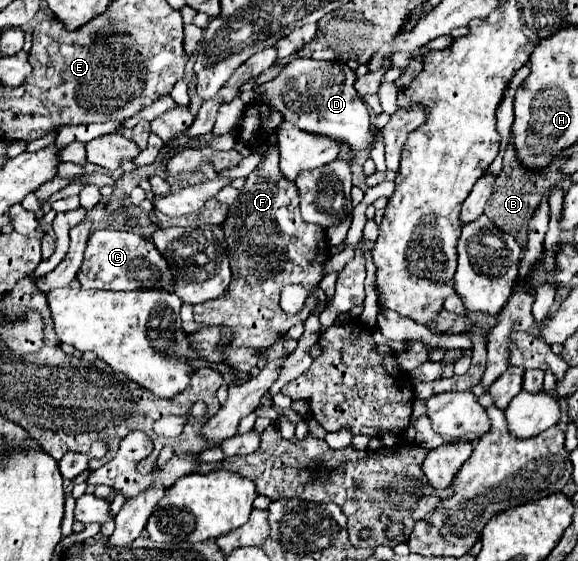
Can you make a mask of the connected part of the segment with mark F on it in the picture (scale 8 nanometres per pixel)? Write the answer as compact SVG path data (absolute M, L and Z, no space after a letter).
M274 148L274 150L266 152L260 166L252 174L248 174L246 186L242 188L242 196L230 206L228 218L224 220L224 230L226 230L226 240L228 240L228 260L232 266L232 282L230 282L226 294L222 294L222 298L214 298L210 302L200 302L198 306L194 306L194 320L200 326L226 324L232 328L234 338L226 350L226 362L240 372L248 372L250 368L254 368L260 360L262 350L266 350L278 342L284 342L288 330L296 322L304 322L306 316L310 314L310 310L314 308L314 304L318 302L314 296L308 296L304 308L294 316L286 314L280 308L282 288L288 284L298 284L306 290L310 290L310 286L318 286L318 282L324 276L322 266L330 256L326 232L316 224L306 224L302 220L302 216L298 214L298 206L300 206L298 188L294 186L294 182L286 182L286 178L280 176L278 150Z

